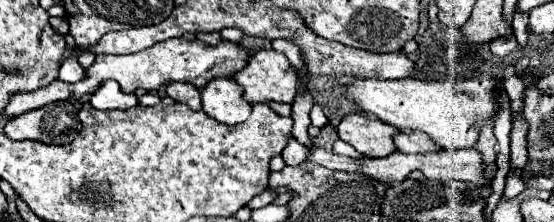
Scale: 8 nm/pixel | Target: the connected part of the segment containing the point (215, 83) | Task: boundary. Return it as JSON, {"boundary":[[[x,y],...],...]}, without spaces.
{"boundary":[[[215,78],[201,90],[203,112],[211,118],[235,126],[249,118],[251,104],[243,100],[243,90],[231,78]]]}

